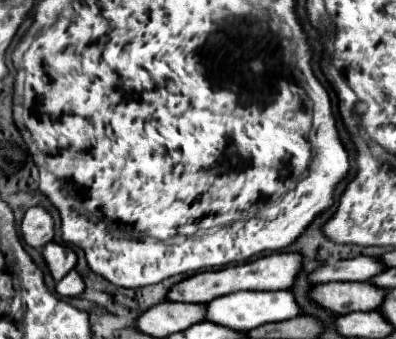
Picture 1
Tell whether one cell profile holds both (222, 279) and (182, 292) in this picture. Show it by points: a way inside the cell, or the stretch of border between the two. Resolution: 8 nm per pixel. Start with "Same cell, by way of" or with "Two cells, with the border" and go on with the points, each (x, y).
Same cell, by way of (209, 281)

